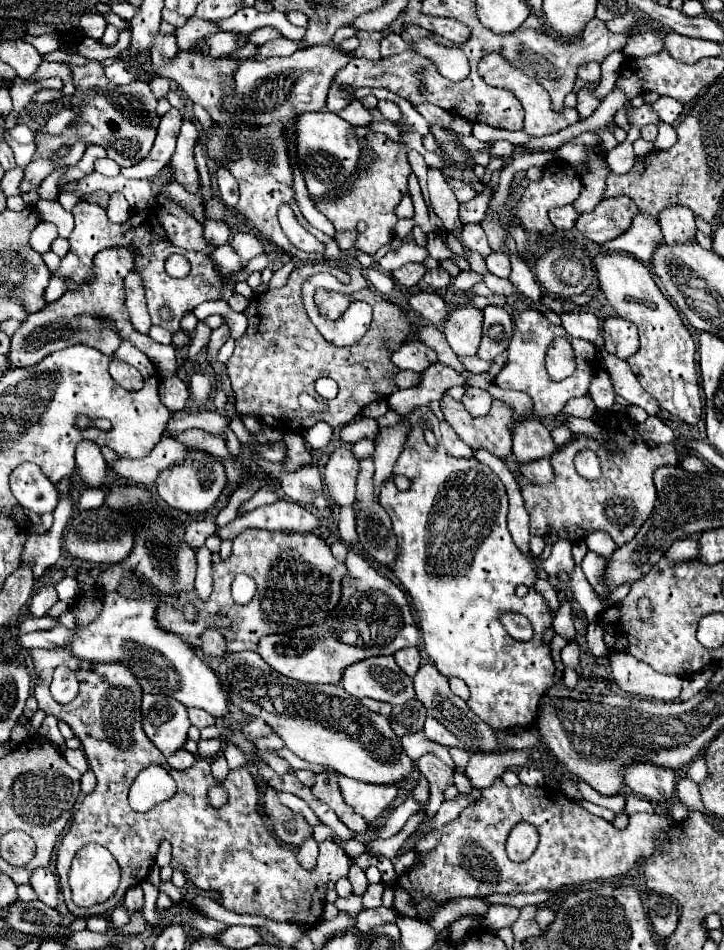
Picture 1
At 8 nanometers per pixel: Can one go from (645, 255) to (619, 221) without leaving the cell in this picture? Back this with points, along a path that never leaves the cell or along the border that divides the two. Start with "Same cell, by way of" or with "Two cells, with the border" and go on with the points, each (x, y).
Two cells, with the border (602, 246), (603, 243), (607, 243), (607, 241), (611, 241), (611, 239), (615, 239), (615, 237), (627, 231), (633, 217), (639, 211)

